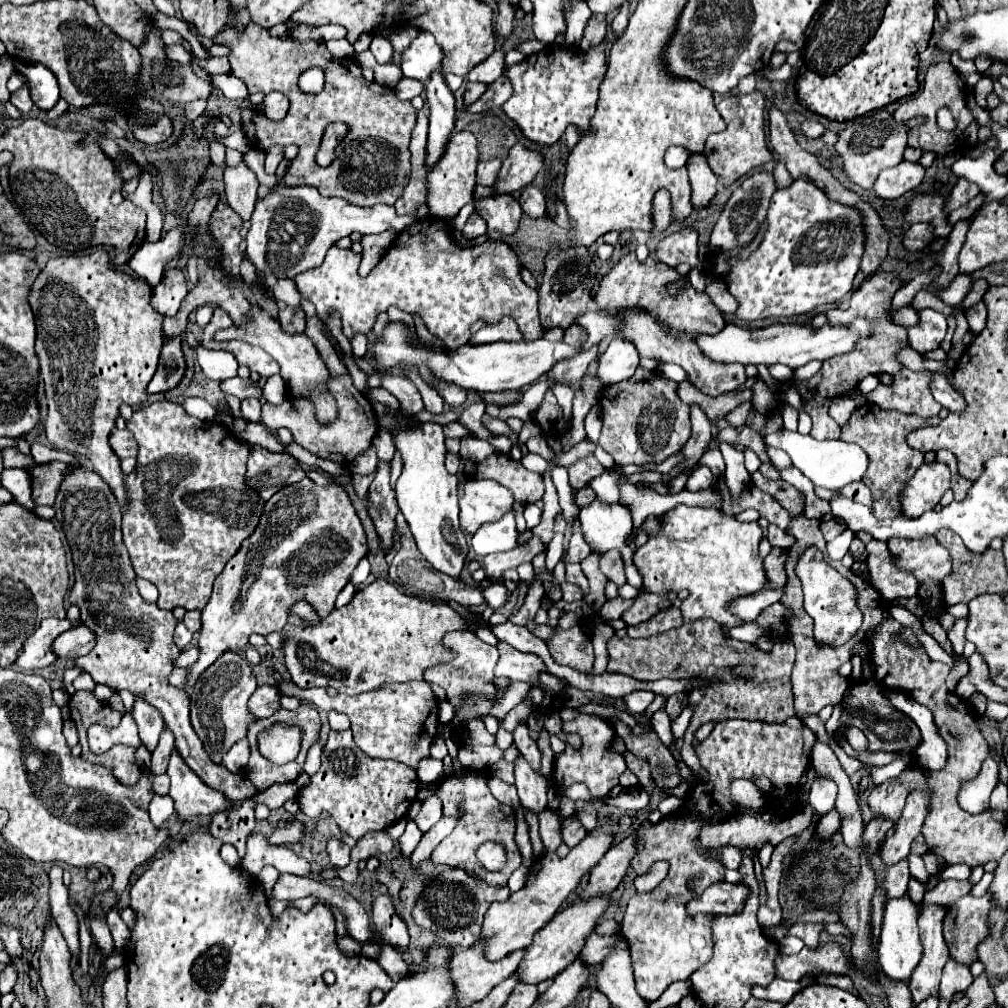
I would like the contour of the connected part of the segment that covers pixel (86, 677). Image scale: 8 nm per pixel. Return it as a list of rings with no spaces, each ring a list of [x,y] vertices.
[[[81,673],[75,681],[73,681],[73,687],[79,691],[79,689],[85,689],[85,691],[93,691],[95,689],[95,681],[91,679],[91,675],[89,673]]]

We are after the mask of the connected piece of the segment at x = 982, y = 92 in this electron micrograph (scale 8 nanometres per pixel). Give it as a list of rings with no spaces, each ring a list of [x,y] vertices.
[[[981,77],[979,83],[975,85],[975,99],[979,101],[979,105],[981,105],[983,109],[987,109],[987,107],[985,107],[985,97],[987,97],[991,91],[993,91],[993,79]]]

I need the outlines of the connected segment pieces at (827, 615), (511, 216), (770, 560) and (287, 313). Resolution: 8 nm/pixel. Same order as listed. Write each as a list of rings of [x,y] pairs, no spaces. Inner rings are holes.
[[[809,547],[805,551],[805,555],[799,559],[797,563],[797,577],[803,583],[803,593],[805,593],[805,611],[813,617],[815,621],[815,631],[813,631],[813,639],[817,645],[833,645],[840,646],[857,633],[857,629],[861,627],[863,615],[857,609],[855,603],[855,587],[841,577],[825,559],[823,553],[817,547]]]
[[[495,195],[495,197],[481,197],[475,199],[475,213],[479,213],[487,225],[489,231],[499,231],[503,235],[511,235],[515,233],[517,225],[519,225],[519,217],[521,217],[521,205],[513,195]]]
[[[781,547],[771,549],[771,553],[765,557],[765,571],[769,577],[769,589],[775,589],[775,587],[781,587],[787,583],[785,561],[787,561],[787,551]]]
[[[281,305],[279,323],[287,333],[305,333],[305,311],[301,307]]]

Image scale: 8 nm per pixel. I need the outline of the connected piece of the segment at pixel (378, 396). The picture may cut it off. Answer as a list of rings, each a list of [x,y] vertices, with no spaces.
[[[383,387],[369,389],[368,399],[371,402],[380,402],[387,407],[391,407],[393,411],[396,411],[397,409],[399,409],[398,400]]]

